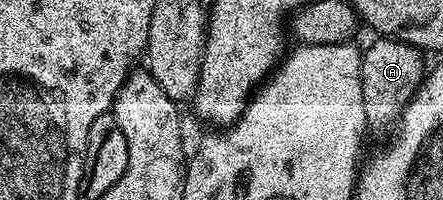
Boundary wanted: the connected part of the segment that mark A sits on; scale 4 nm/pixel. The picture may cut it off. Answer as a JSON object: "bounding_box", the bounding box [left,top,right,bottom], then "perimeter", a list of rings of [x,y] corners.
{"bounding_box":[361,38,427,133],"perimeter":[[[377,38],[377,41],[361,54],[361,93],[365,126],[370,133],[385,132],[394,127],[405,113],[406,106],[417,92],[417,87],[427,75],[426,53],[420,48],[404,44],[392,38]]]}

